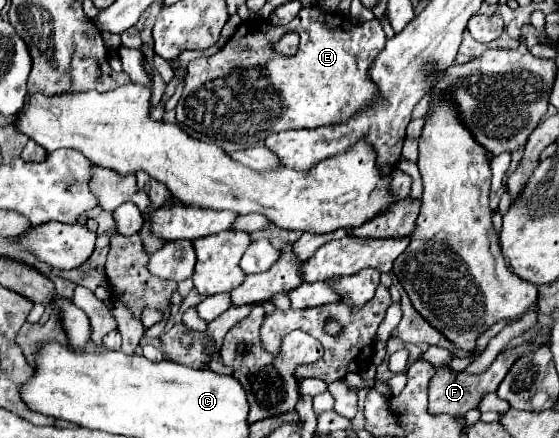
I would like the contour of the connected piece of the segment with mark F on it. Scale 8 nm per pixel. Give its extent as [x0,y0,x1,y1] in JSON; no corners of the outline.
[419,344,529,416]

